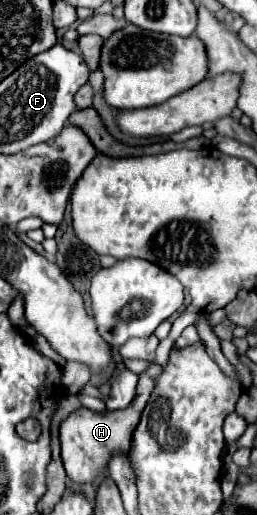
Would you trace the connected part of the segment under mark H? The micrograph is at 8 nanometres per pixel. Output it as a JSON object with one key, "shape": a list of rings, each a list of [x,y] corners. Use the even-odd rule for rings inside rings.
{"shape":[[[150,364],[138,378],[140,386],[136,388],[136,396],[132,404],[126,410],[116,410],[116,412],[94,412],[84,408],[84,412],[70,412],[64,422],[60,424],[60,446],[62,446],[62,462],[66,468],[66,474],[70,480],[78,484],[86,484],[92,478],[100,474],[108,474],[108,462],[114,452],[130,450],[130,440],[132,432],[140,420],[140,414],[150,398],[150,394],[156,388],[156,378],[164,372],[164,366],[160,364]]]}

